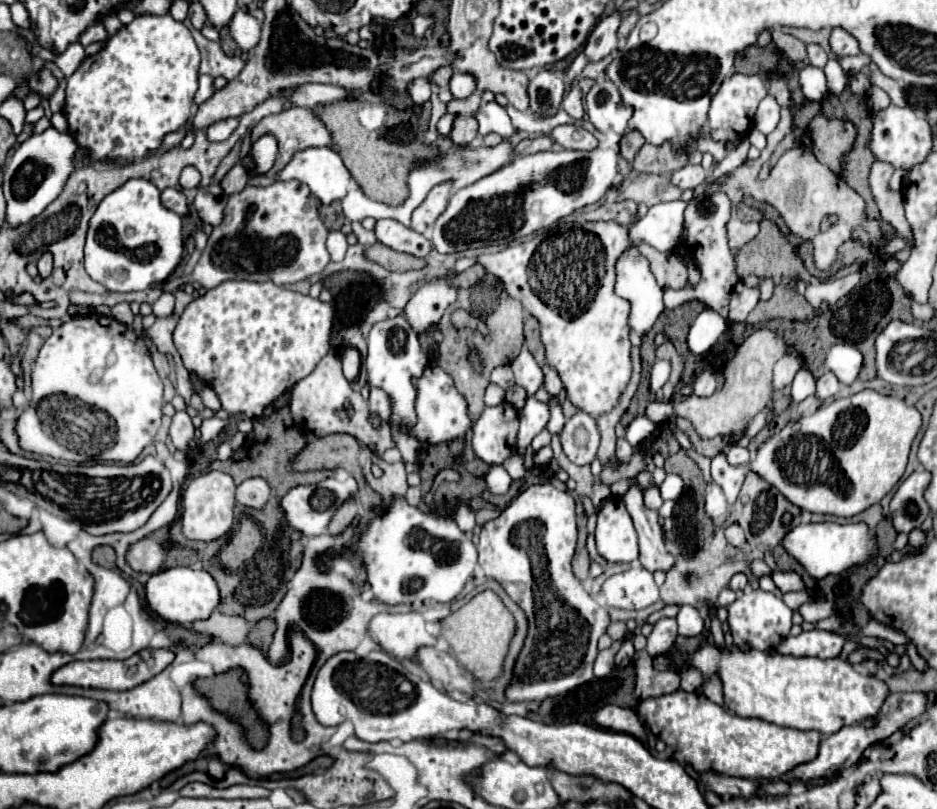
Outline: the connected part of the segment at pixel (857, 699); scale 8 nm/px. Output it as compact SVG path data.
M704 646L690 656L690 666L696 666L706 678L714 672L720 674L724 704L730 712L796 730L818 730L824 736L844 726L860 724L866 718L876 718L890 694L886 682L858 672L840 658L792 658L758 650L740 652L738 648L720 652L716 646Z

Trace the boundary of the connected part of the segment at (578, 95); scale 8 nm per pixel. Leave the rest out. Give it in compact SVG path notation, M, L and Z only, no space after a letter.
M576 78L574 84L570 86L570 90L566 92L562 106L564 106L564 110L566 110L572 118L576 118L576 120L580 120L580 118L584 116L584 108L582 108L582 90L580 90L580 86L578 86L578 78Z

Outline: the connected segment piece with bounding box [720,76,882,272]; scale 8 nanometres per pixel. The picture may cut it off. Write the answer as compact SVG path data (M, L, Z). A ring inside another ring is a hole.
M772 76L770 80L770 88L768 92L778 100L778 104L782 106L782 120L778 122L776 130L770 132L766 136L766 148L762 150L762 156L758 160L746 160L742 166L738 166L734 170L734 174L728 178L728 182L720 188L722 192L726 192L734 204L734 212L732 212L732 220L728 222L728 240L730 240L730 248L732 250L738 250L742 248L746 242L750 242L760 226L758 222L742 222L738 220L736 216L736 208L738 208L738 202L744 198L744 196L752 196L754 200L758 202L766 202L766 204L772 204L784 218L786 224L790 224L790 232L796 234L798 238L802 240L810 240L814 244L814 266L822 272L826 272L832 262L836 260L836 254L838 254L838 248L850 240L850 234L854 228L864 228L864 230L872 230L872 236L878 238L882 236L880 232L880 224L876 224L874 220L866 220L864 218L864 200L850 188L850 190L838 190L838 184L840 184L840 178L824 164L820 164L814 154L810 152L810 148L806 146L800 146L800 148L794 148L794 150L788 150L778 162L776 166L770 170L770 176L766 180L760 180L758 178L758 172L764 164L764 160L770 158L770 154L774 152L774 148L778 146L778 142L792 130L792 110L790 110L790 104L792 104L792 98L790 98L790 90L786 86L786 80L782 76ZM828 214L836 214L838 216L838 224L832 226L832 230L828 232L820 232L820 222L824 216Z

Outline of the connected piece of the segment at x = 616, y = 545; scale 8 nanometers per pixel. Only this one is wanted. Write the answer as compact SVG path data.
M610 496L598 512L596 548L608 562L632 562L638 558L638 536L626 506L618 496Z

